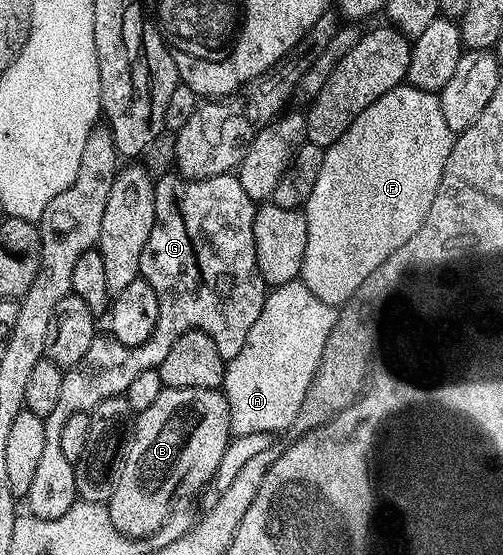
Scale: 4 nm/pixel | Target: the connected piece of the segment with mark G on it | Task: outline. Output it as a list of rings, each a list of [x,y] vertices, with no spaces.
[[[171,172],[163,176],[162,182],[160,178],[155,185],[154,203],[156,216],[152,234],[144,244],[138,273],[148,284],[152,284],[152,292],[156,292],[156,328],[152,328],[152,336],[148,336],[148,340],[144,340],[144,344],[139,346],[125,346],[112,336],[96,336],[88,347],[88,352],[84,352],[78,363],[63,373],[56,408],[52,408],[52,412],[48,412],[44,419],[44,444],[40,460],[36,464],[36,472],[32,472],[32,484],[24,495],[24,502],[30,505],[29,513],[45,522],[56,520],[56,516],[64,516],[64,512],[68,512],[68,508],[72,508],[78,498],[74,463],[64,456],[63,449],[60,448],[60,432],[73,413],[89,412],[104,400],[125,395],[128,384],[132,384],[132,380],[136,380],[140,372],[148,372],[164,364],[168,348],[172,348],[172,344],[176,344],[176,340],[189,330],[203,330],[205,334],[212,336],[216,348],[220,348],[222,358],[234,358],[236,352],[244,348],[244,340],[248,340],[248,332],[252,330],[256,316],[260,316],[264,308],[268,287],[258,275],[252,236],[256,203],[244,192],[244,188],[240,188],[240,182],[233,173],[197,180],[180,180],[177,173]]]

